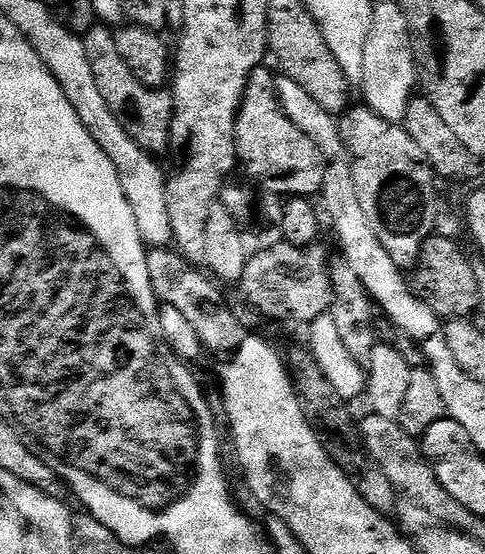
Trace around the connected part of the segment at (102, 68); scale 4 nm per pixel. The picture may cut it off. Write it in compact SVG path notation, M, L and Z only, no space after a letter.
M102 23L91 26L88 33L82 34L83 46L85 47L85 59L89 61L89 67L93 73L93 79L97 83L97 91L109 103L109 111L125 127L125 131L141 148L146 149L152 155L159 155L162 149L166 150L171 136L171 115L173 112L173 97L170 92L163 89L146 89L129 71L127 64L121 59L121 55L115 46L115 38L112 30Z

